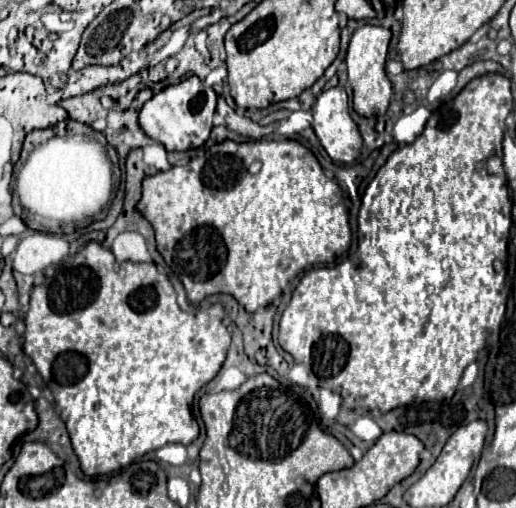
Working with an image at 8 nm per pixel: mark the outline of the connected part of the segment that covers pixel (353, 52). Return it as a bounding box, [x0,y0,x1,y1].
[346,24,394,118]

